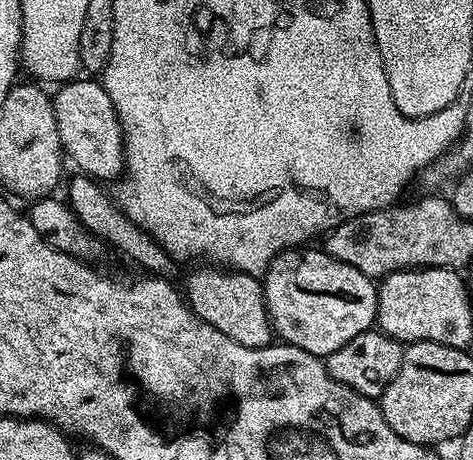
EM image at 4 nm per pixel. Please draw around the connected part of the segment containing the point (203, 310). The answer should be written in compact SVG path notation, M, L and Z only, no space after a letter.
M221 266L194 268L186 276L184 299L201 320L208 322L220 334L240 342L240 346L266 348L275 343L274 325L270 323L270 311L266 308L266 289L263 281L243 272L227 270Z

